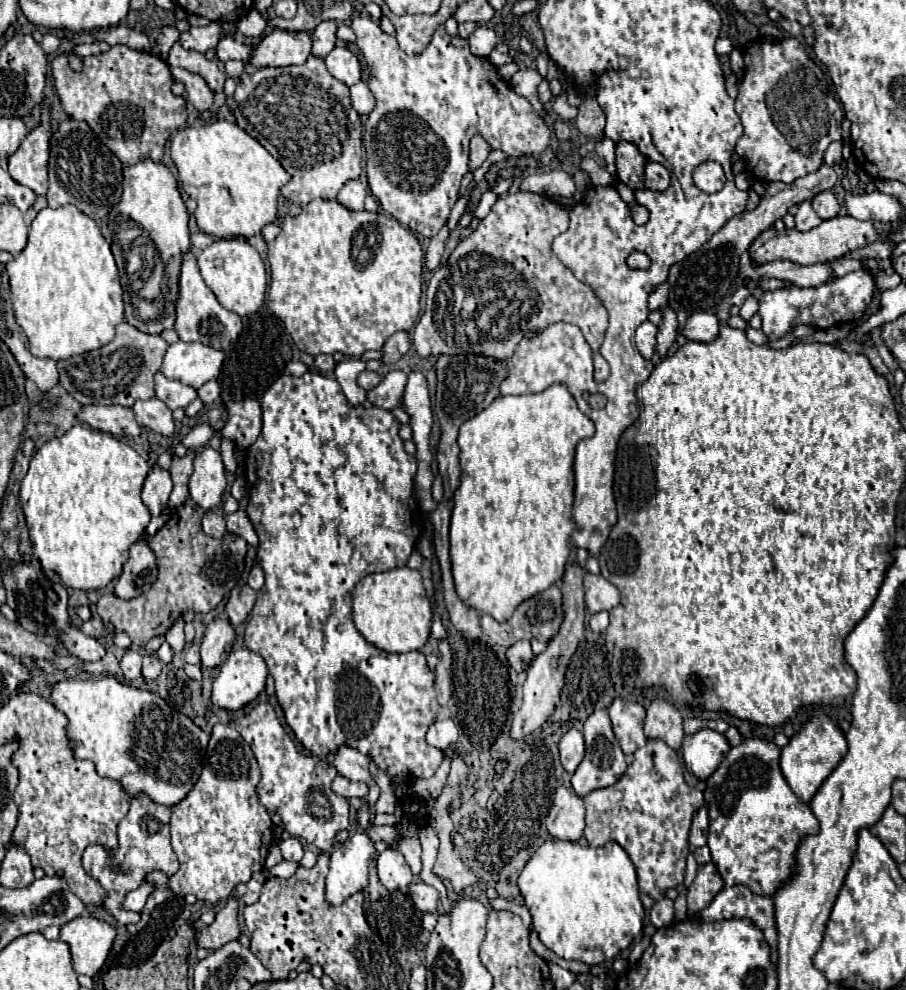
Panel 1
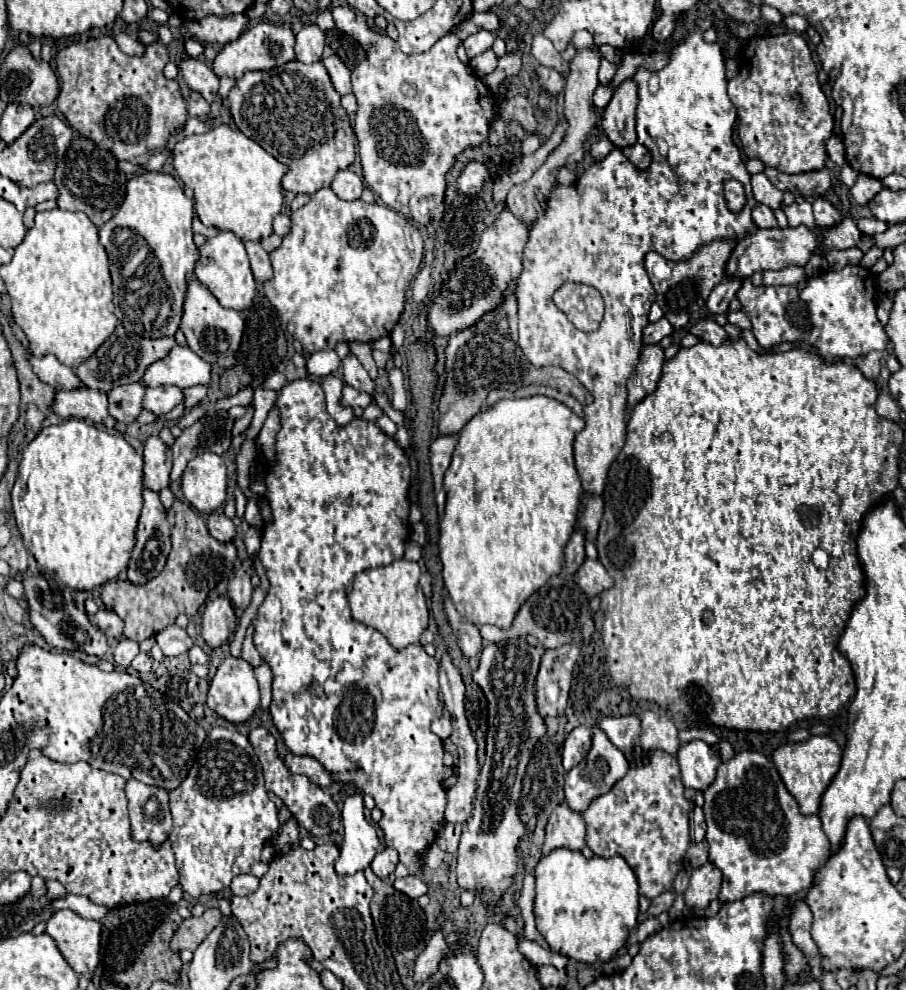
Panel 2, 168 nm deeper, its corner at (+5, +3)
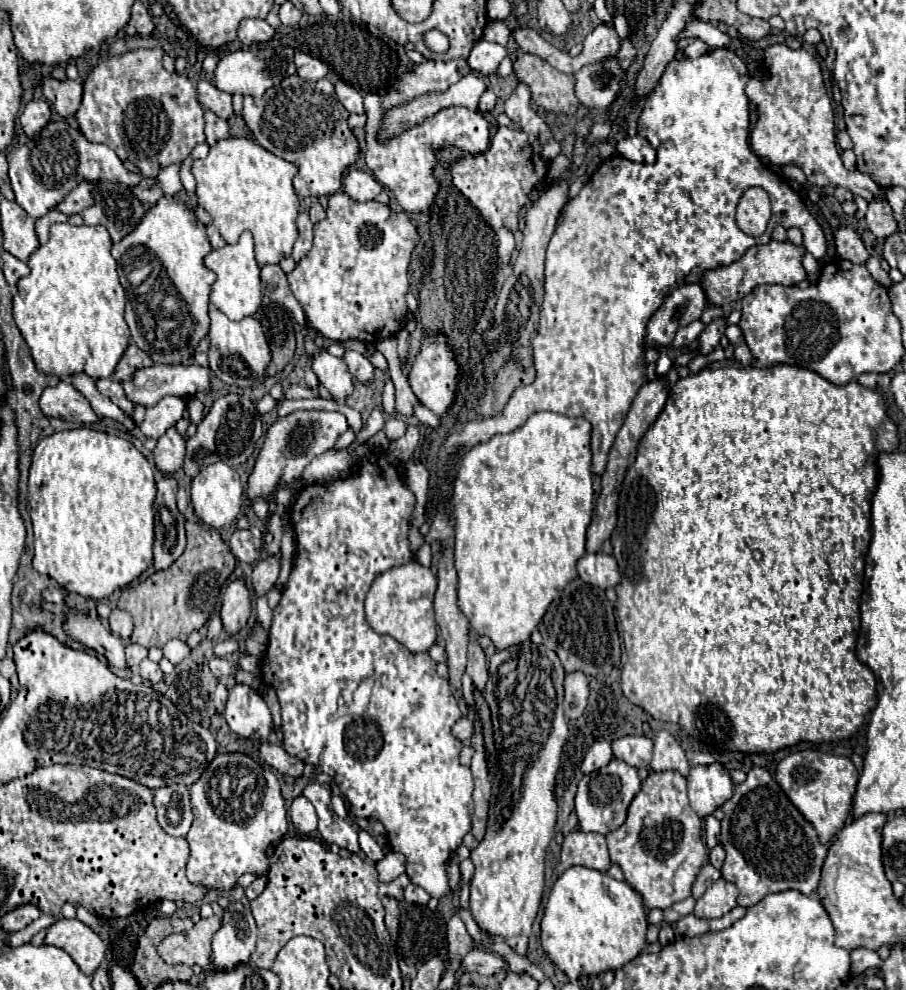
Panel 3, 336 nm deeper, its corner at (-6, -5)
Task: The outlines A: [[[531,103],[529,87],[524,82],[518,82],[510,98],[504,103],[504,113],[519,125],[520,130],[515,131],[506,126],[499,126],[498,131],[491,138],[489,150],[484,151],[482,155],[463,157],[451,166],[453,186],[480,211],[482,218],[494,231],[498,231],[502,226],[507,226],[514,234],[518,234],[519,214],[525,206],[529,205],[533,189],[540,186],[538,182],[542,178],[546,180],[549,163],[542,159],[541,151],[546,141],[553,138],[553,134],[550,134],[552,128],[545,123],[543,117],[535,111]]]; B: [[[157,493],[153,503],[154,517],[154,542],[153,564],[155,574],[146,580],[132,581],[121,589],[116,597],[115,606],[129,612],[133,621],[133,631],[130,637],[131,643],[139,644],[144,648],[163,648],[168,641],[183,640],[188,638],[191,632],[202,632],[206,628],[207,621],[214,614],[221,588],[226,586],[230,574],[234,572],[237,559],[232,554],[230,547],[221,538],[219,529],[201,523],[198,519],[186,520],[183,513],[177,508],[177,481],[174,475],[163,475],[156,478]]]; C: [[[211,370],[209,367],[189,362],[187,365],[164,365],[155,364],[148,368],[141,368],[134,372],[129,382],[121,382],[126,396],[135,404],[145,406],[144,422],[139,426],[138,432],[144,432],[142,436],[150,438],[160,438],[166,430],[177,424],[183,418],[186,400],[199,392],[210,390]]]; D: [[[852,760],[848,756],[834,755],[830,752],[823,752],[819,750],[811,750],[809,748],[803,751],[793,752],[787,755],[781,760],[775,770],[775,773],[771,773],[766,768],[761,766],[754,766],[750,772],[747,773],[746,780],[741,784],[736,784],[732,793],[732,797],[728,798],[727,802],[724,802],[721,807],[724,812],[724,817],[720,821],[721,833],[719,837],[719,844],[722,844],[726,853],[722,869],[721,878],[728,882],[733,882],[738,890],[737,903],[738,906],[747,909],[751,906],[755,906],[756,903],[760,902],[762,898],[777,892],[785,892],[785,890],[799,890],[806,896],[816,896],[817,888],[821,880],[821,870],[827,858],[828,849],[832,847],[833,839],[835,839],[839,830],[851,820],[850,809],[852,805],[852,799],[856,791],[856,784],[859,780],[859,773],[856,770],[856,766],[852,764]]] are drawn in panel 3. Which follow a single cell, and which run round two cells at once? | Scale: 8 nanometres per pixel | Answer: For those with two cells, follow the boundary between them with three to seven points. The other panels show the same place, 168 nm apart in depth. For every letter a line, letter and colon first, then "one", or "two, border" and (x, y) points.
A: one
B: two, border (187, 520), (184, 523), (186, 543), (183, 551), (167, 568), (155, 573)
C: two, border (185, 400), (178, 395), (165, 395), (153, 405), (146, 407)
D: two, border (774, 774), (774, 779), (788, 799), (813, 827), (818, 840), (821, 843), (832, 841)

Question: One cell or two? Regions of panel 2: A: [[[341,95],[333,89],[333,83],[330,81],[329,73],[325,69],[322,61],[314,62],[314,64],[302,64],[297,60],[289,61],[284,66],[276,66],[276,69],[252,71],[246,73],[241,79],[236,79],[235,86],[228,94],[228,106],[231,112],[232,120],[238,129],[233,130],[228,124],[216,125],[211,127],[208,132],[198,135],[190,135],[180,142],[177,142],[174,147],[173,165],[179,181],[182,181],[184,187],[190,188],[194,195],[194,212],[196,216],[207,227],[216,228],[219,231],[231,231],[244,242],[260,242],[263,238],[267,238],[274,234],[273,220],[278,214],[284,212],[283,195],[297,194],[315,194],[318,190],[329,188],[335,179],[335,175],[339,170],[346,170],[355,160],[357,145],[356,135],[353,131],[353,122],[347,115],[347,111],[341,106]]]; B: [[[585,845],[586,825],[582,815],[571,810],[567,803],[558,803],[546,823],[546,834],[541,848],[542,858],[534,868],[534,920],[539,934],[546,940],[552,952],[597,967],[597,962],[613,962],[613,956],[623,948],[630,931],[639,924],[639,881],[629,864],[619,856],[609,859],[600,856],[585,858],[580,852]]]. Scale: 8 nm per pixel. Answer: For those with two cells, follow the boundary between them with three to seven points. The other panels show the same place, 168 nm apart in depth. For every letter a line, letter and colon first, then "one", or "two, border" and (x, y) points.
A: two, border (237, 129), (254, 139), (287, 167), (281, 178), (281, 186), (285, 192)
B: two, border (579, 851), (567, 847), (557, 847), (542, 857)

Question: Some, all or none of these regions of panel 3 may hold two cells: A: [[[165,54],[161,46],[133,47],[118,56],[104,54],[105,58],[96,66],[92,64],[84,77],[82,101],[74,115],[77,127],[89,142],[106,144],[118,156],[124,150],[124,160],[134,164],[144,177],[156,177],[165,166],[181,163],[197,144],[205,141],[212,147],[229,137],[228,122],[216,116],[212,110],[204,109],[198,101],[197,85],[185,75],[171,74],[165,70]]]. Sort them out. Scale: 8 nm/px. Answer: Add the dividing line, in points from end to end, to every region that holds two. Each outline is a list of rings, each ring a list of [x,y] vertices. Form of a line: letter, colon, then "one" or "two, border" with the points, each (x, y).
A: two, border (205, 109), (203, 111), (205, 140)

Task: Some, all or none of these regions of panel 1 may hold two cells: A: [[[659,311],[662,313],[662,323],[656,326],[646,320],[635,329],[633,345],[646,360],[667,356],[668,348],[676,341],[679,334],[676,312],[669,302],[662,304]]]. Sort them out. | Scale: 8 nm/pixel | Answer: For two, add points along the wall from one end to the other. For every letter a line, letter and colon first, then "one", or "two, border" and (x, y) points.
A: two, border (657, 326), (656, 341), (656, 356)

